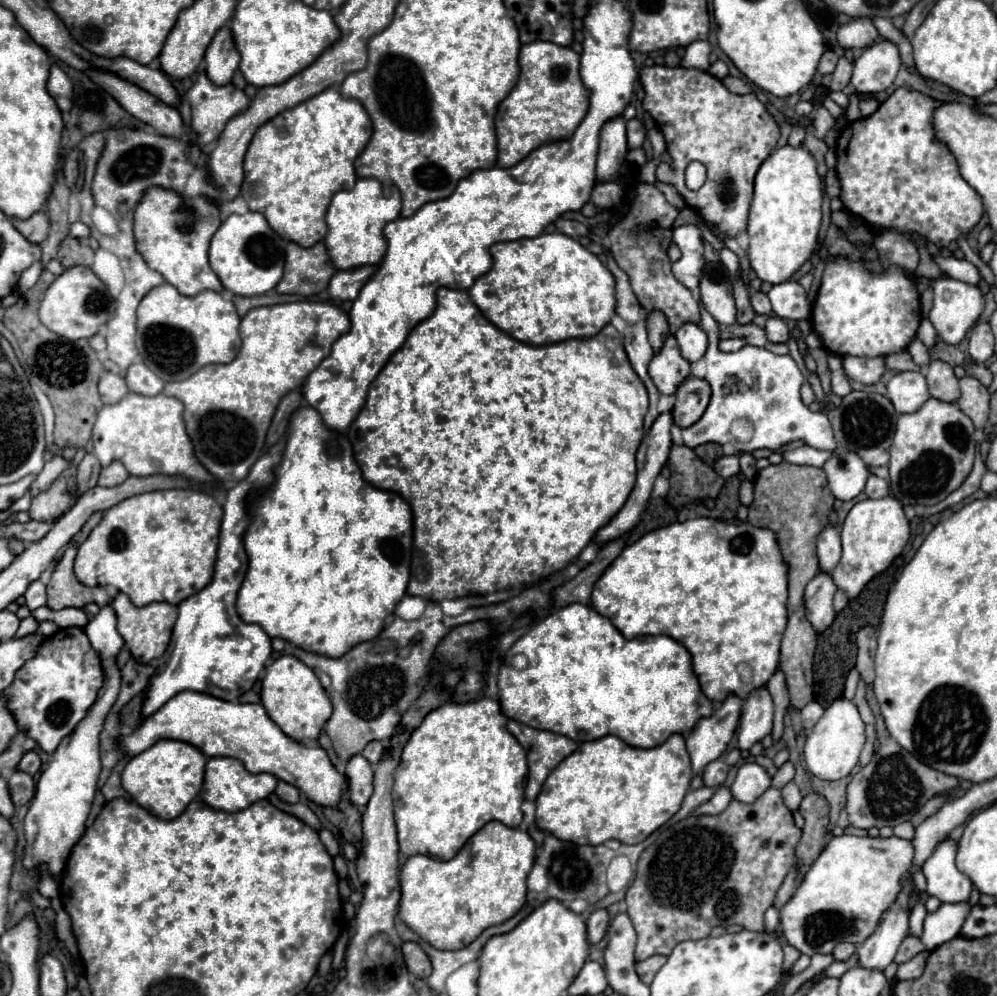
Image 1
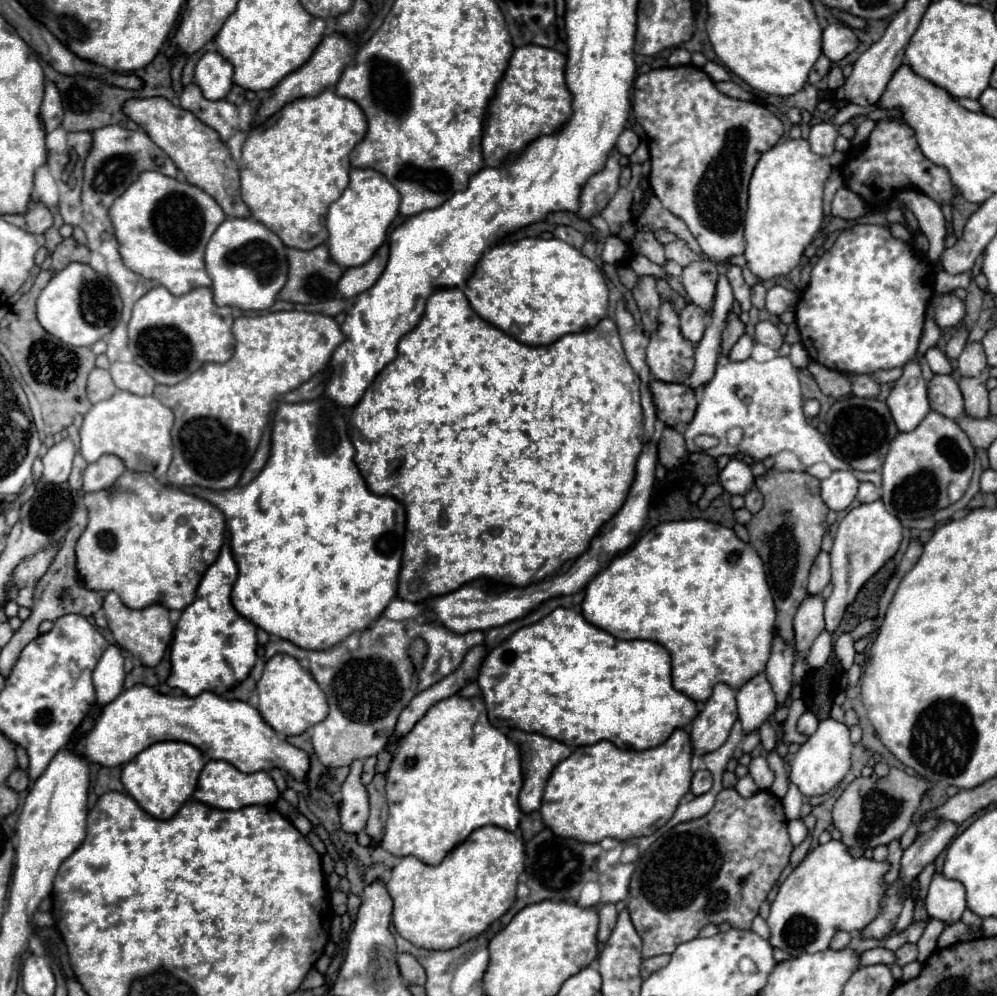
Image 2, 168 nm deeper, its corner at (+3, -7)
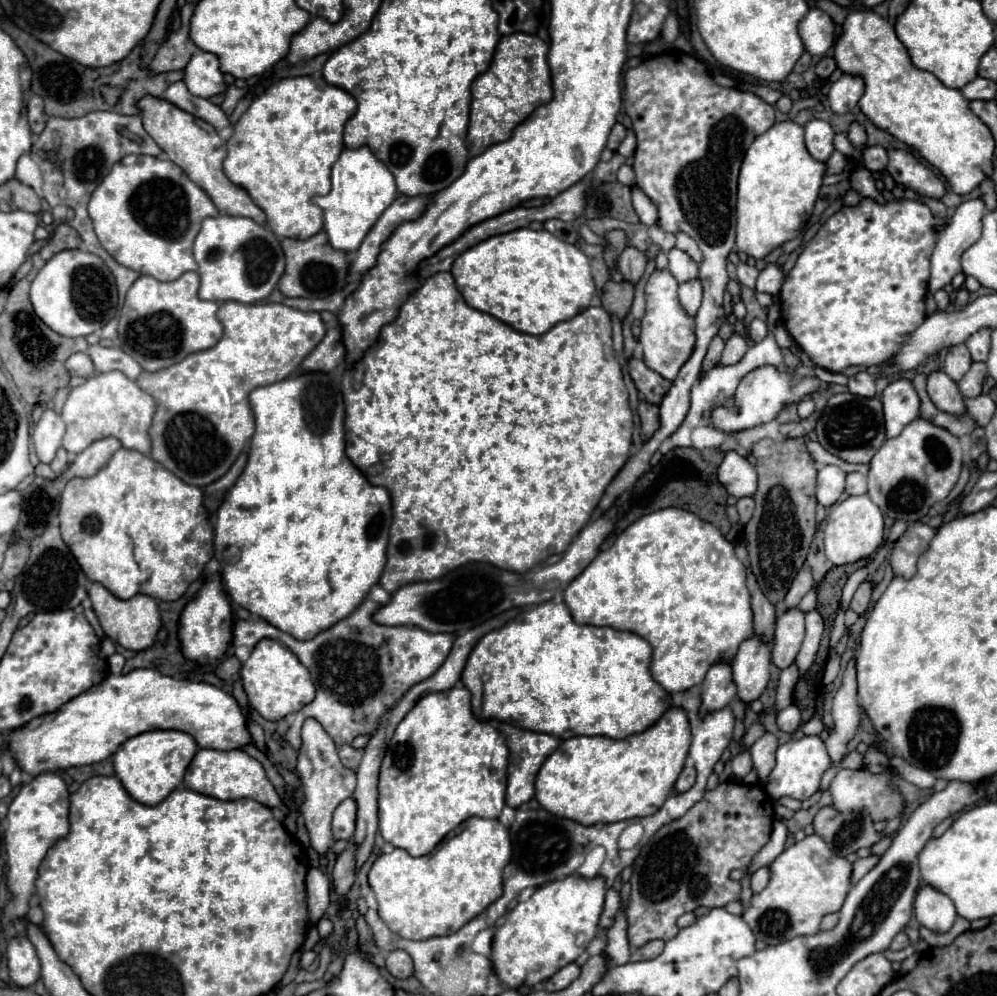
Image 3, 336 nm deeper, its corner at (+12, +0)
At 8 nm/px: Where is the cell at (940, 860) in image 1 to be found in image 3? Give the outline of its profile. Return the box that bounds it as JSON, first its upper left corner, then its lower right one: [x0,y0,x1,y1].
[914,885,958,933]

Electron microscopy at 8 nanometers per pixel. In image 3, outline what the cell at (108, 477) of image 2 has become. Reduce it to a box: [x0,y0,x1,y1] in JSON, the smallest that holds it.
[64,437,120,481]

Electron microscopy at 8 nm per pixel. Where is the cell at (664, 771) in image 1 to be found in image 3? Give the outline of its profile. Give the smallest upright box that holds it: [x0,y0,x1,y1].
[536,707,692,825]

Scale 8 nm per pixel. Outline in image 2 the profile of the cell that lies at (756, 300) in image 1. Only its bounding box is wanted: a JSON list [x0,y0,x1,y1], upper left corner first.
[751,284,767,310]

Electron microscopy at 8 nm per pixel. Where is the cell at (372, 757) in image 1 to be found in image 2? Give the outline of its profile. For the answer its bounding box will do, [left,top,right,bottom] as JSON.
[361,756,377,784]

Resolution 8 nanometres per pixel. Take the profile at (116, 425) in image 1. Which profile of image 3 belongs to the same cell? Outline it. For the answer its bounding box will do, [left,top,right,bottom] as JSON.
[62,371,156,455]

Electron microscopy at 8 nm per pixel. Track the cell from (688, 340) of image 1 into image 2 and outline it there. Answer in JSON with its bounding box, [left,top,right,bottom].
[679,304,705,346]

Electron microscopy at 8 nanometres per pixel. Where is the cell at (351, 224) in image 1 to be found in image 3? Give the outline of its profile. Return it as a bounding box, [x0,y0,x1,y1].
[314,149,398,251]

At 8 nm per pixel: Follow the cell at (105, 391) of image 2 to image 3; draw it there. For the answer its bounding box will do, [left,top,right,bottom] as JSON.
[64,353,94,377]

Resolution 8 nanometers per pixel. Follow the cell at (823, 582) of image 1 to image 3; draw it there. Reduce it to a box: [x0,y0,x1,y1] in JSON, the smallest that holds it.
[772,609,804,669]

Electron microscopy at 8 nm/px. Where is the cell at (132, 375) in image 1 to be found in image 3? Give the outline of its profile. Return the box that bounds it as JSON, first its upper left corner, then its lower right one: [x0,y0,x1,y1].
[86,345,142,379]

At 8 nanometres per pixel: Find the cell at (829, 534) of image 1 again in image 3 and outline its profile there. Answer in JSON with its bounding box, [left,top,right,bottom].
[784,567,814,609]

